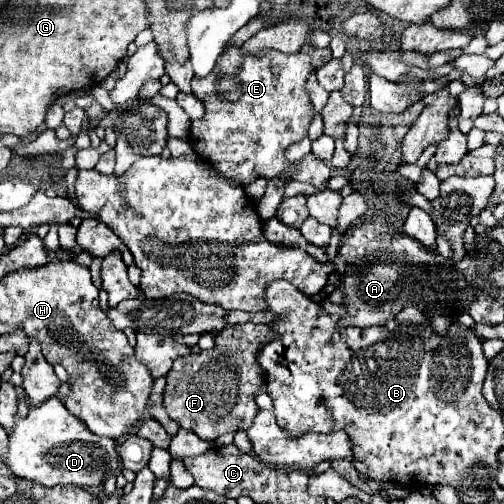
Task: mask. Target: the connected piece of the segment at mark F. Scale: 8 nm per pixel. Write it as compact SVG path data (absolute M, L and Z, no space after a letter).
M229 325L215 337L213 349L179 357L167 373L163 393L163 403L169 417L179 427L193 431L199 439L211 443L223 433L249 429L259 411L255 405L255 395L265 383L263 371L255 357L271 335L273 333L267 325Z

